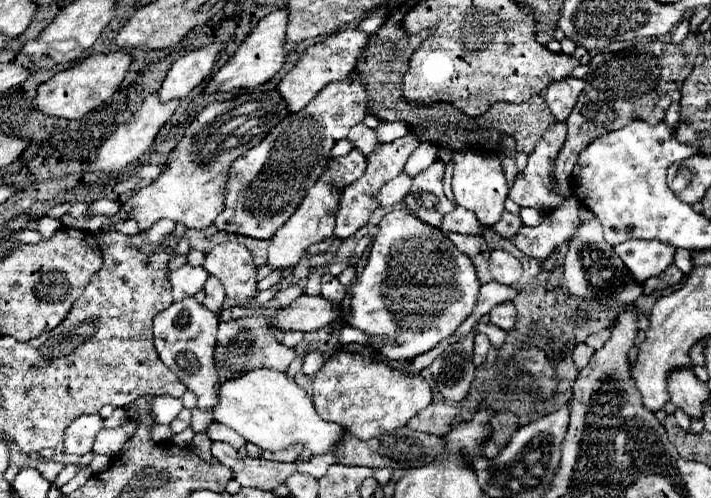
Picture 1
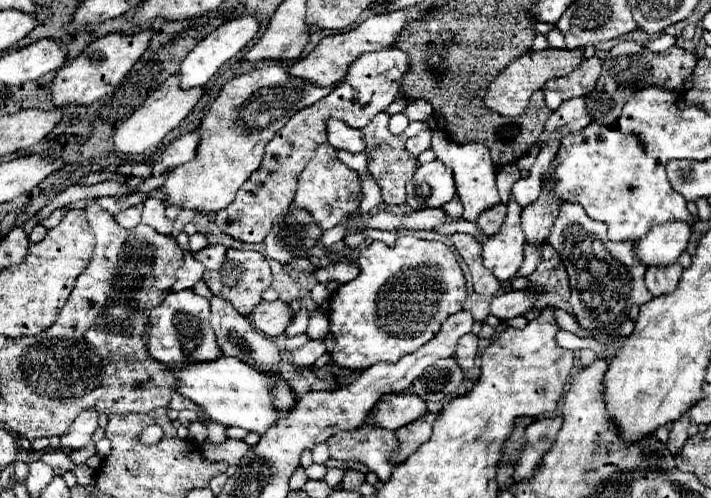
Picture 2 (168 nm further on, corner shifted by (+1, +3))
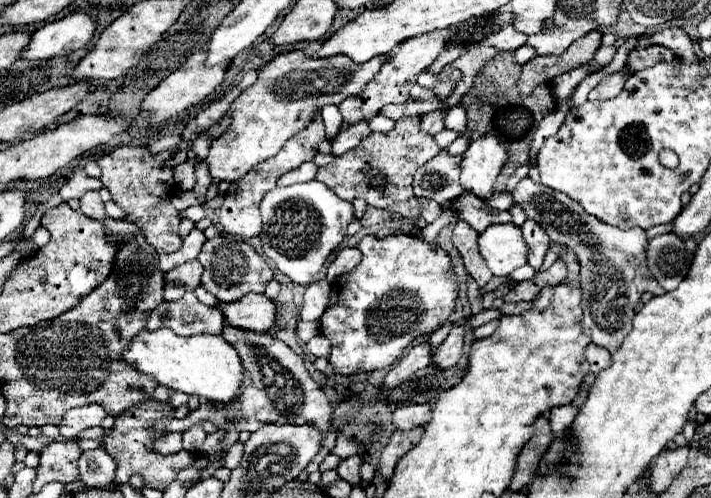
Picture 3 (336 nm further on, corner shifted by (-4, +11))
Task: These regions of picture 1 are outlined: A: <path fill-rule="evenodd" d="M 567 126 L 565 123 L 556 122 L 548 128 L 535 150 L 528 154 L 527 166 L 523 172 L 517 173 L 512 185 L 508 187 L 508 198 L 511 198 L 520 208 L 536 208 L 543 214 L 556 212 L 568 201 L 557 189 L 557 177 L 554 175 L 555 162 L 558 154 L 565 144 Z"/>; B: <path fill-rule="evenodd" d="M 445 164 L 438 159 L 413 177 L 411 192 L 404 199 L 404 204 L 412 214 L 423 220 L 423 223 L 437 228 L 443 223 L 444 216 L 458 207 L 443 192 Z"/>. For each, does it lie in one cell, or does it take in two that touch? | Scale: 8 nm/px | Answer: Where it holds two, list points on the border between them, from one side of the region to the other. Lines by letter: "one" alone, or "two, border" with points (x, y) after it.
A: one
B: one

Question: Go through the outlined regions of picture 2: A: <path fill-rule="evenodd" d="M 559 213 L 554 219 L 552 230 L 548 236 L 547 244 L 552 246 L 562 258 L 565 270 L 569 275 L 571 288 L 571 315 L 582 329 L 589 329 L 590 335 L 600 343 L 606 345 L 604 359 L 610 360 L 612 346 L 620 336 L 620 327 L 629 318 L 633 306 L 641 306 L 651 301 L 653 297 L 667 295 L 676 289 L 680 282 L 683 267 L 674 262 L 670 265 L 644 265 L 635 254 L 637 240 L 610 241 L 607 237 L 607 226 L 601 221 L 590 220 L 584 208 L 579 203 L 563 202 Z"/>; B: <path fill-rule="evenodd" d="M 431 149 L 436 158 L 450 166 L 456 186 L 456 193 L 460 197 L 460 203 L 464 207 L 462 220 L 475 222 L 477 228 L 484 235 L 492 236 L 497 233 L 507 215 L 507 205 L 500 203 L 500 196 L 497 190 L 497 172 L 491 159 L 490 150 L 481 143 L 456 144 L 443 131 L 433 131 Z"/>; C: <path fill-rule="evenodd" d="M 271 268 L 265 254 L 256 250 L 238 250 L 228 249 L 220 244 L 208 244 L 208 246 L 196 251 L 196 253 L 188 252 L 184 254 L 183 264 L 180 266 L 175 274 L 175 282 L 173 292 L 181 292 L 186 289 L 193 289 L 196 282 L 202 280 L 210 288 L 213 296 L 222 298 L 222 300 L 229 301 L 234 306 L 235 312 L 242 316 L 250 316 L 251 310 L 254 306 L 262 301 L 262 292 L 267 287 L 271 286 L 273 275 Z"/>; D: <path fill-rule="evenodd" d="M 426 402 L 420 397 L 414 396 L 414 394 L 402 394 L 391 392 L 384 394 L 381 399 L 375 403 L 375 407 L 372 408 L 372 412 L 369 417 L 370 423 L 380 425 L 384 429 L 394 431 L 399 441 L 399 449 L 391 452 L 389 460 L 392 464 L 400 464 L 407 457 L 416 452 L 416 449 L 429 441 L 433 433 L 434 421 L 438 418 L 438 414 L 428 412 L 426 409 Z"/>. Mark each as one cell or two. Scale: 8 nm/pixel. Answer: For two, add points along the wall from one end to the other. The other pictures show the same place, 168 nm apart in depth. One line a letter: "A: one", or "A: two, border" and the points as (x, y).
A: two, border (647, 266), (644, 274), (644, 283), (647, 290), (653, 296)
B: two, border (499, 204), (485, 208), (474, 219), (475, 221)
C: two, border (193, 253), (192, 255), (204, 268), (201, 279)
D: two, border (428, 412), (416, 420), (404, 424), (395, 432)

